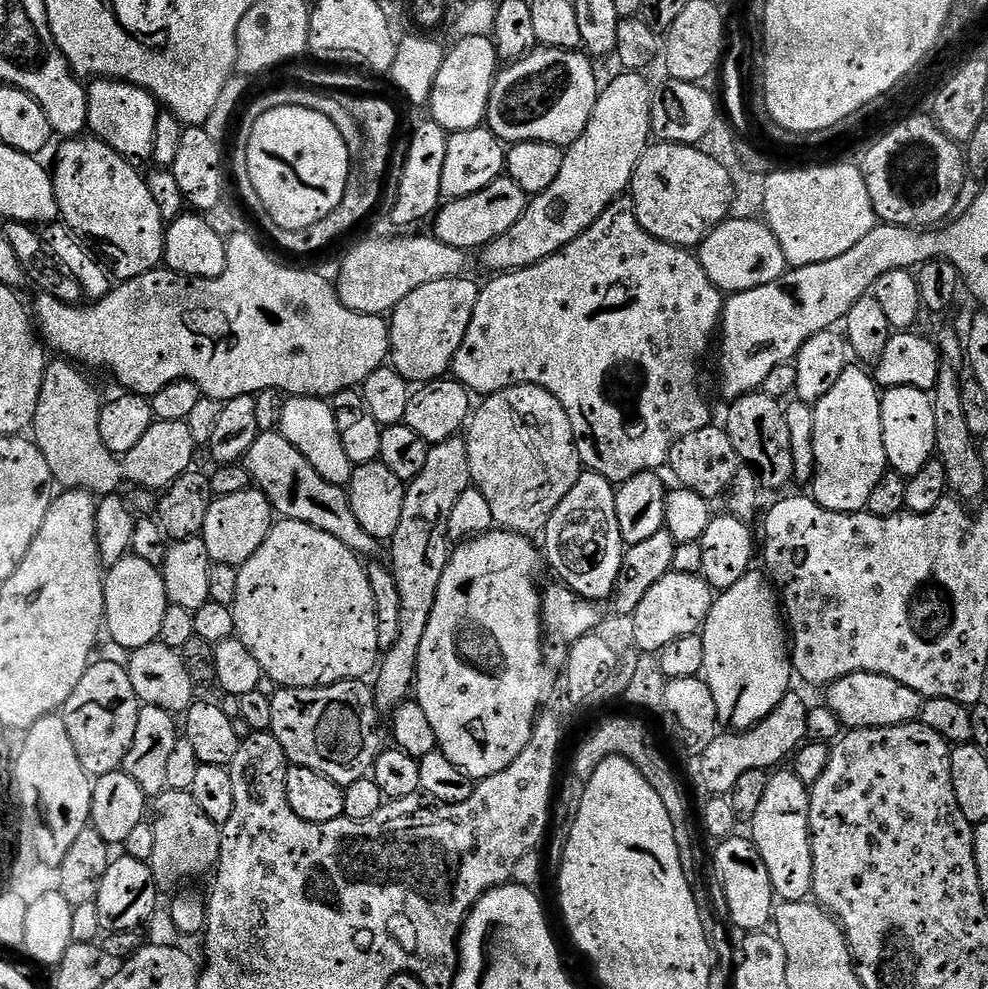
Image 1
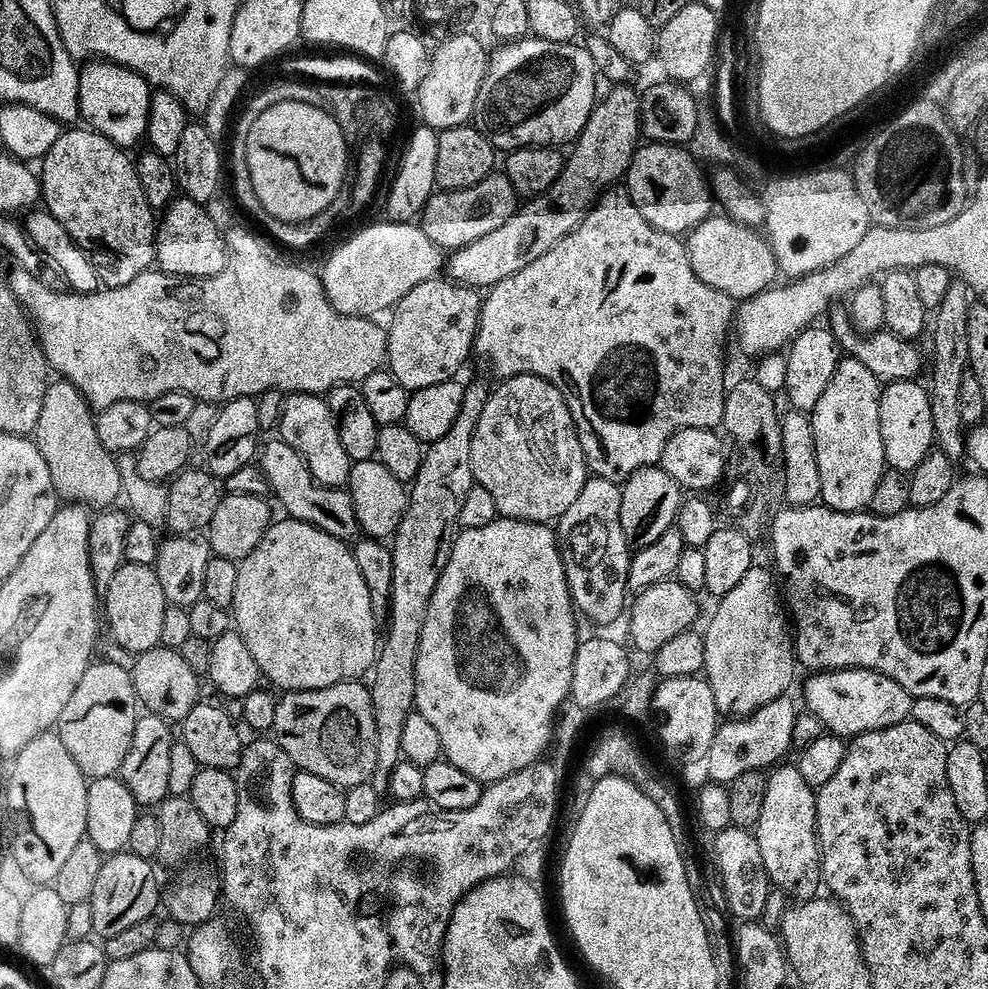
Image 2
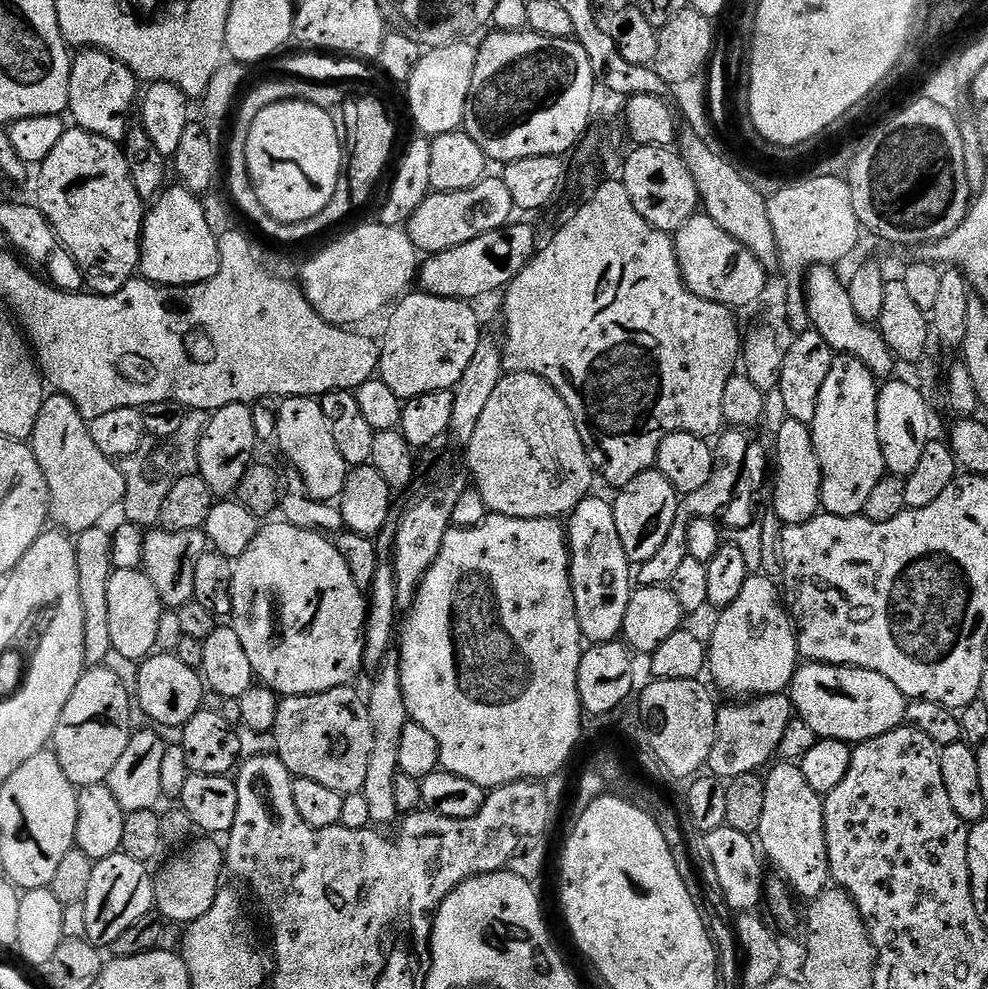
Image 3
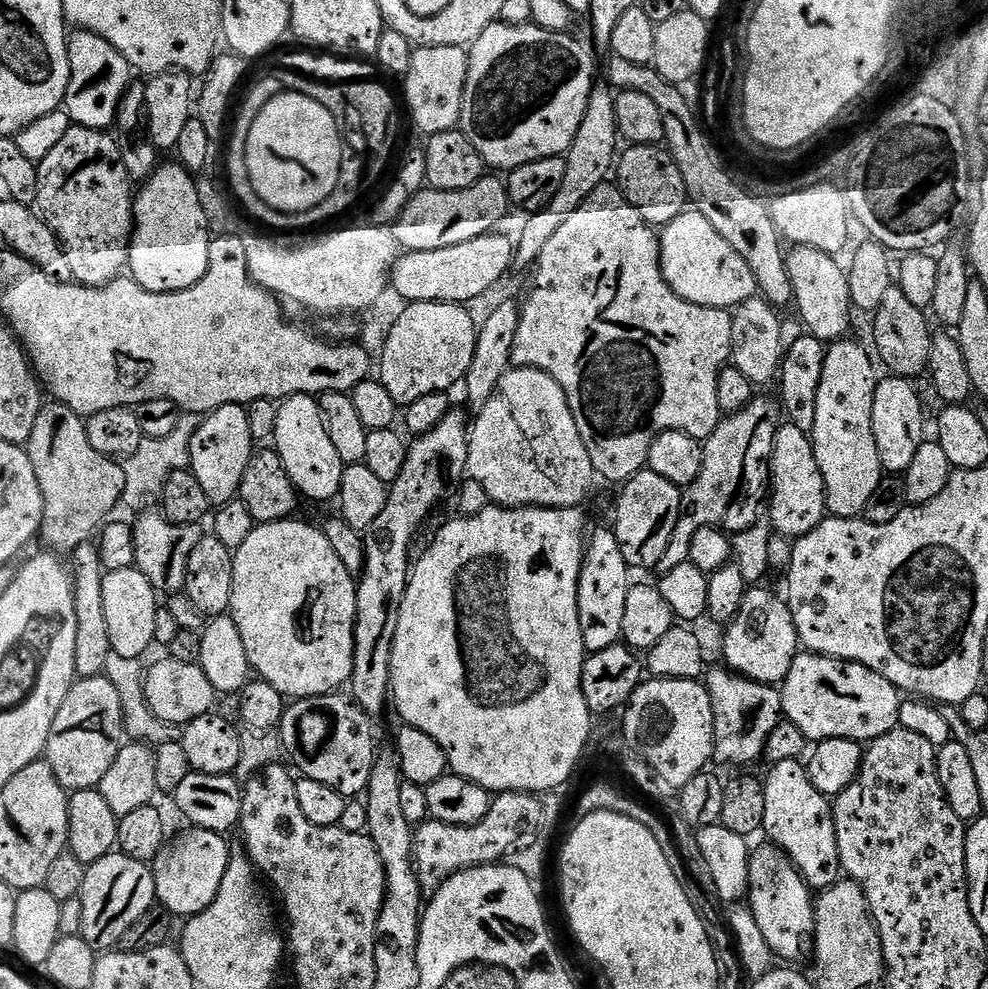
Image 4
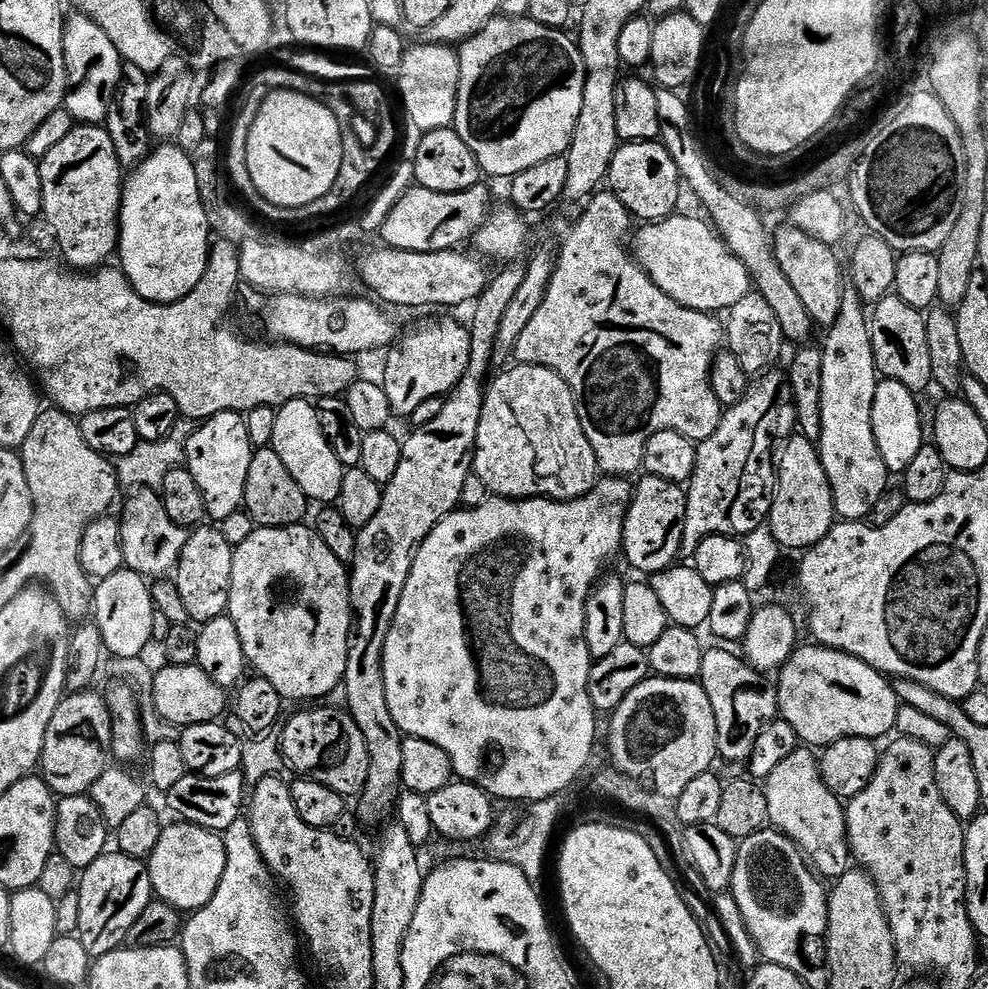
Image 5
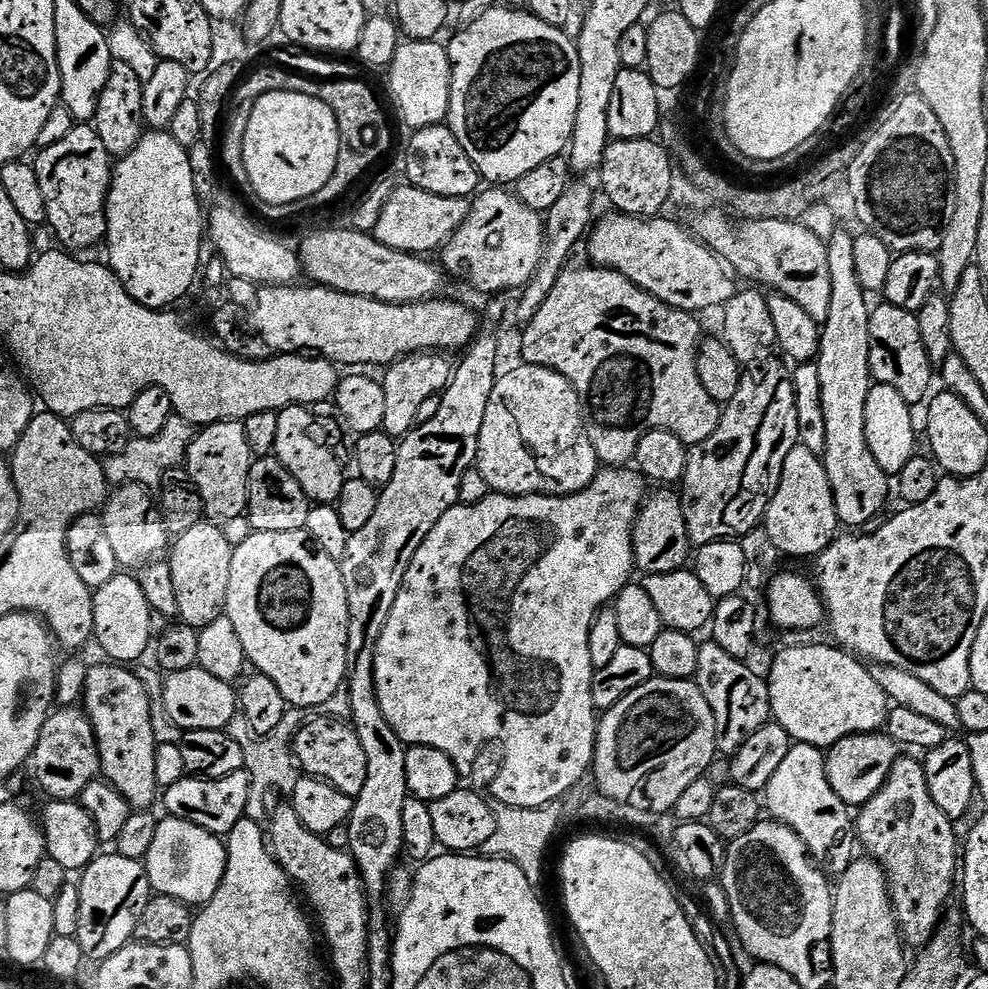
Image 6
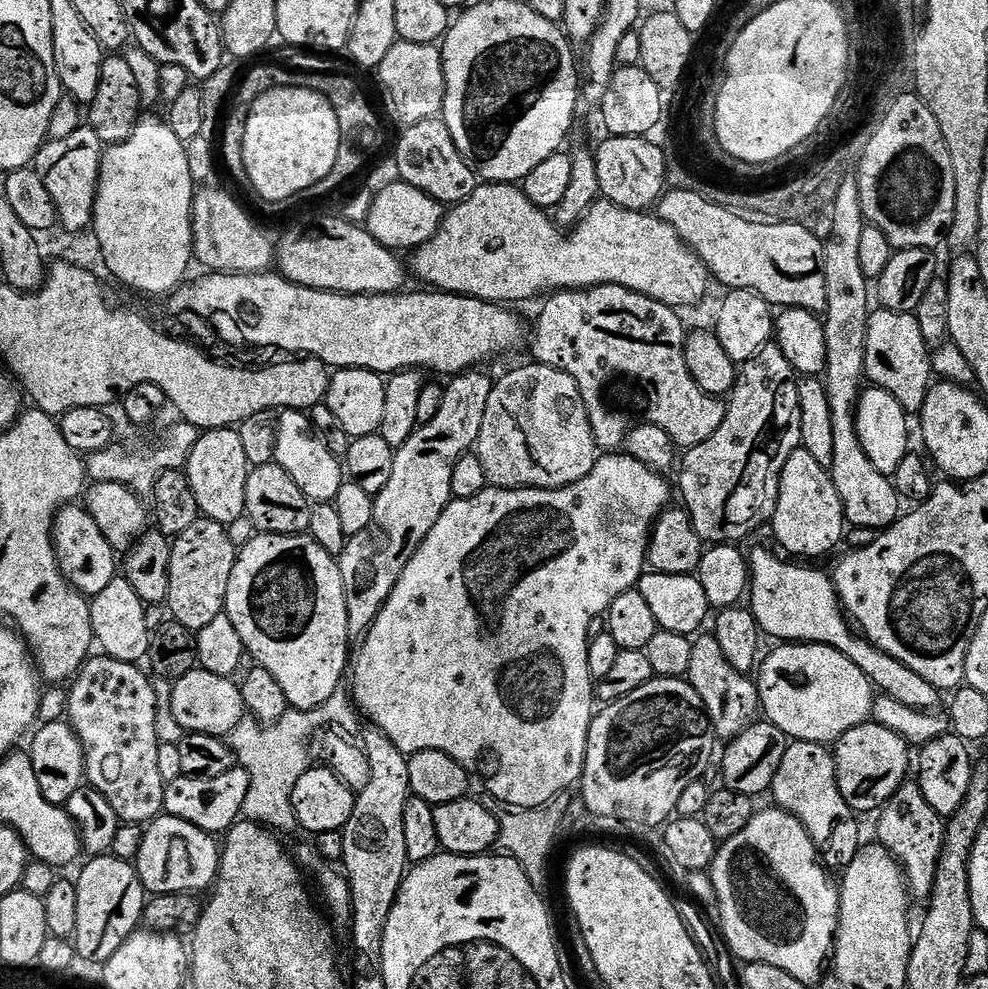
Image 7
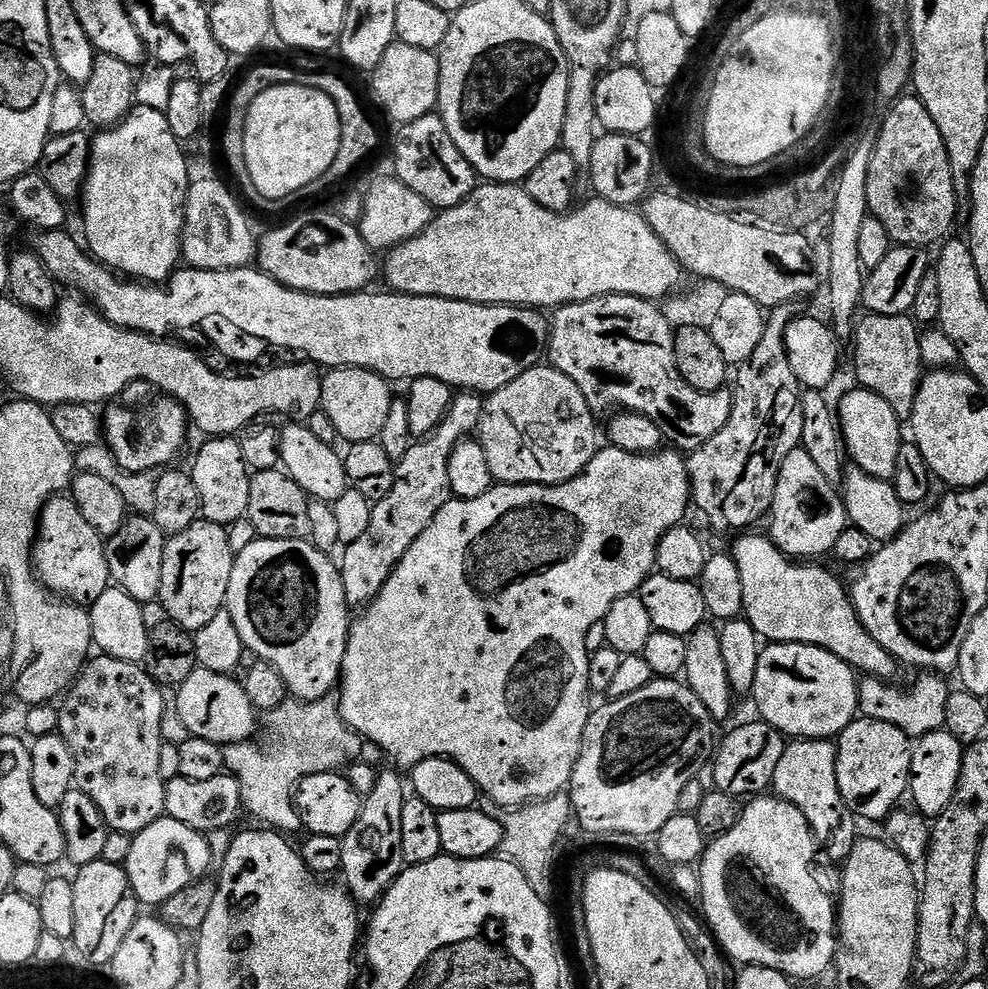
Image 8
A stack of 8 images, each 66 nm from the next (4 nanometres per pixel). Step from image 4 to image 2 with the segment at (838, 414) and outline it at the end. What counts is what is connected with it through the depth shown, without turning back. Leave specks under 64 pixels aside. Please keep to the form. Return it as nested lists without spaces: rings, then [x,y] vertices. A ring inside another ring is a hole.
[[[844,358],[834,374],[834,382],[830,382],[826,394],[822,394],[822,402],[818,402],[818,406],[810,414],[818,454],[818,474],[822,474],[820,500],[825,508],[833,508],[835,512],[864,512],[871,506],[874,492],[888,468],[880,425],[881,391],[880,380],[874,378],[874,374],[870,374],[870,370],[862,366],[862,362]]]

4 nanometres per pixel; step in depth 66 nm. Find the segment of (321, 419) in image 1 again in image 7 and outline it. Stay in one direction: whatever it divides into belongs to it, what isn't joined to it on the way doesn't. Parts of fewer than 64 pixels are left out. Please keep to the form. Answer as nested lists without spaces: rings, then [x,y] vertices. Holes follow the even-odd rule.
[[[284,410],[279,413],[276,425],[276,451],[274,462],[294,478],[298,490],[306,494],[310,502],[326,504],[335,501],[338,490],[346,483],[346,468],[341,457],[326,446],[312,425],[312,417],[304,410]]]

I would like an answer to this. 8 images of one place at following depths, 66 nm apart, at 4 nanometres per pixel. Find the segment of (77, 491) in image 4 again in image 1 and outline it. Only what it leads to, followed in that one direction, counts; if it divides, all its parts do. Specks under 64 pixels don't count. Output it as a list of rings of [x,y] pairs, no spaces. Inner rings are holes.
[[[56,358],[45,367],[42,394],[31,423],[36,428],[34,442],[46,458],[46,466],[50,466],[53,481],[61,489],[83,488],[85,492],[112,494],[122,482],[123,461],[106,450],[102,442],[98,429],[102,399],[87,375],[87,371],[63,358]]]

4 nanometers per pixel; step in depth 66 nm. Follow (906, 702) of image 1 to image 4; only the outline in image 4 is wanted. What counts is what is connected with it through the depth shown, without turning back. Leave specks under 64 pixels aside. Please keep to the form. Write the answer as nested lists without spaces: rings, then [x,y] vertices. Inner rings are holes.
[[[807,650],[801,651],[794,658],[790,670],[782,685],[784,698],[784,716],[810,742],[826,739],[850,739],[859,742],[877,740],[882,734],[893,732],[898,727],[900,719],[898,710],[902,693],[895,688],[882,674],[870,670],[861,664],[851,664],[849,660],[835,660],[833,656],[817,656]]]

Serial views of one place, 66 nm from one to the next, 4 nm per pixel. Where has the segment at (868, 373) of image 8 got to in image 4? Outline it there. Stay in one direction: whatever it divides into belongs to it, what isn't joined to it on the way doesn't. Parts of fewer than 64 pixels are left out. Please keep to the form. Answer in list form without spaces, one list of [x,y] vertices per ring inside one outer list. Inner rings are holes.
[[[899,286],[886,290],[882,298],[882,306],[874,313],[876,320],[872,324],[872,336],[876,339],[875,355],[880,355],[879,363],[889,369],[891,375],[901,378],[920,378],[925,375],[930,358],[930,346],[934,335],[933,329],[928,329],[929,317],[925,309],[913,306],[902,294]],[[926,316],[926,317],[924,317]],[[918,376],[918,377],[916,377]]]

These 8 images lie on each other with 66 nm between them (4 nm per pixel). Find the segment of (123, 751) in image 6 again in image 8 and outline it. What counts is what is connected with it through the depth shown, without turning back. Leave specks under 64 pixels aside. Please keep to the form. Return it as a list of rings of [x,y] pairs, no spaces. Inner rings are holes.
[[[96,654],[84,665],[84,669],[63,697],[62,703],[64,703],[64,706],[62,705],[59,709],[58,734],[64,739],[66,746],[70,748],[70,754],[74,758],[75,787],[80,788],[82,794],[90,794],[94,806],[98,806],[98,810],[102,810],[102,818],[106,818],[108,827],[113,832],[124,832],[126,835],[134,837],[136,833],[146,830],[151,823],[165,815],[166,790],[164,786],[166,781],[162,778],[160,767],[162,746],[166,743],[166,736],[164,736],[164,692],[165,689],[157,684],[156,679],[148,673],[147,668],[130,662],[122,662],[113,656]]]

